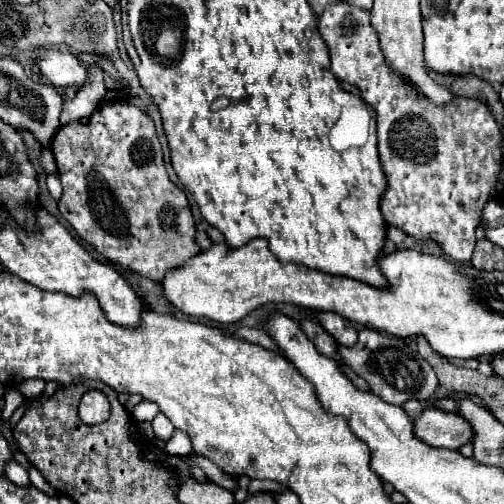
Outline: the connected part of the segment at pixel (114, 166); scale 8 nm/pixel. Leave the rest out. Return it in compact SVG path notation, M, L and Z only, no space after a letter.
M101 100L87 120L61 126L53 138L53 156L63 184L63 196L59 200L61 216L107 260L131 268L149 280L161 280L171 266L183 264L201 252L195 242L195 222L187 196L167 176L155 126L131 102Z

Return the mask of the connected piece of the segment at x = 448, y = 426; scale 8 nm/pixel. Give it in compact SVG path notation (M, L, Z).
M427 406L421 416L413 420L413 434L429 446L449 450L459 450L459 446L473 440L473 428L463 416L441 412L435 406Z

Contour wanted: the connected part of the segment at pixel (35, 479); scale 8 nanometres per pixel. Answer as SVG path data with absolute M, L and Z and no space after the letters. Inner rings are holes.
M31 466L28 470L31 484L37 489L49 494L49 496L55 496L57 491L50 486L50 484L43 478L43 475L34 467Z

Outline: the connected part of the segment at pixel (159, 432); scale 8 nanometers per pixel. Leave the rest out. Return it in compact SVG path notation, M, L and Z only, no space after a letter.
M161 412L155 416L155 420L151 424L153 424L155 436L161 438L161 440L169 440L173 436L173 432L175 432L175 426L169 422L167 416L161 416Z

